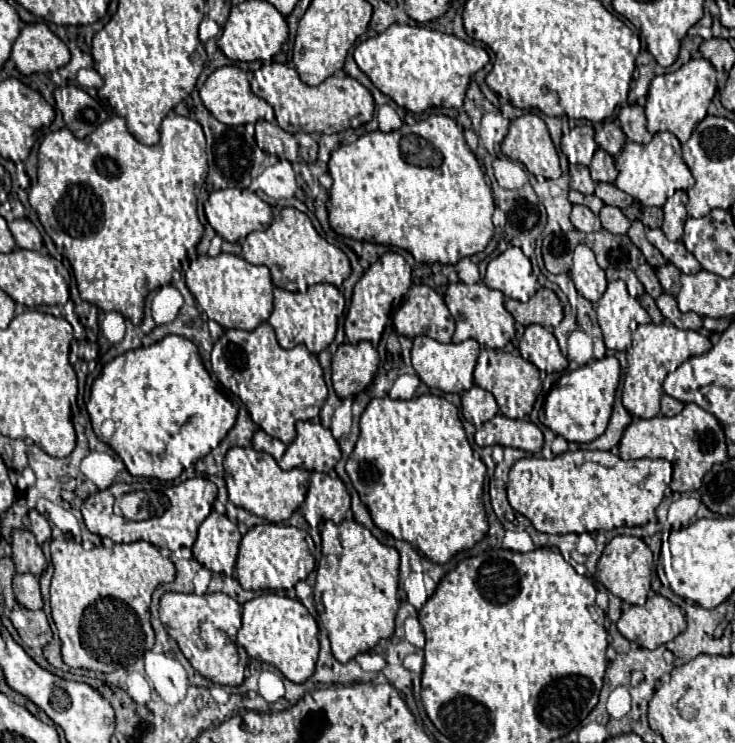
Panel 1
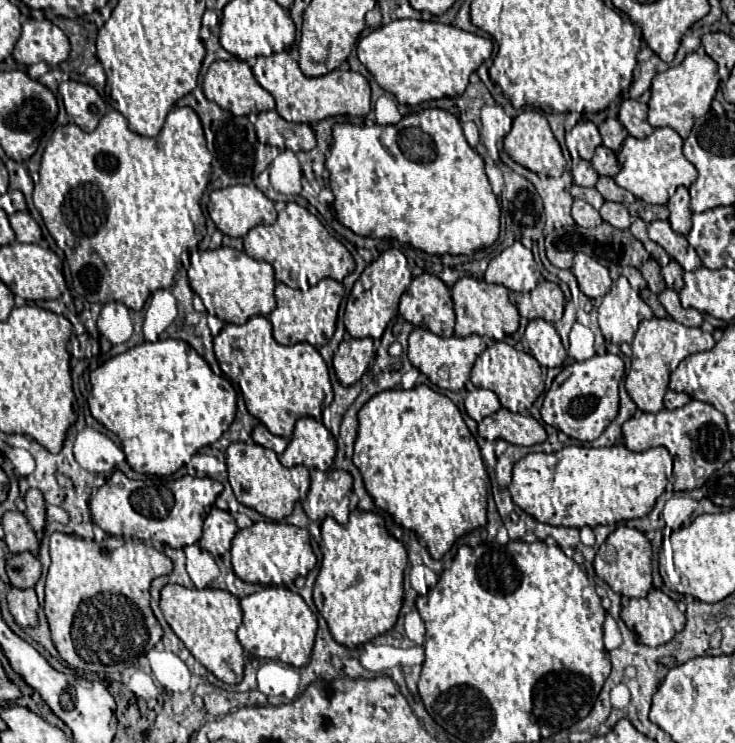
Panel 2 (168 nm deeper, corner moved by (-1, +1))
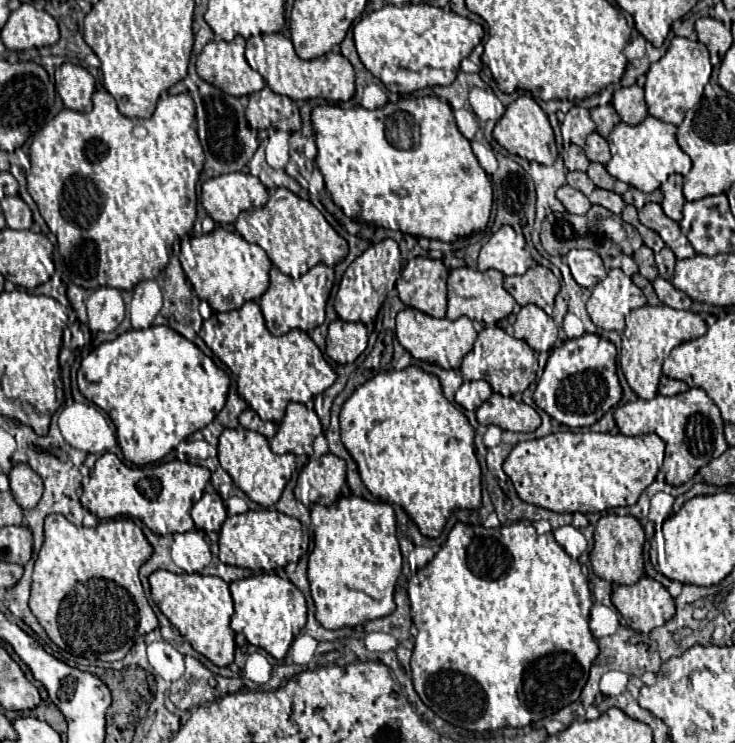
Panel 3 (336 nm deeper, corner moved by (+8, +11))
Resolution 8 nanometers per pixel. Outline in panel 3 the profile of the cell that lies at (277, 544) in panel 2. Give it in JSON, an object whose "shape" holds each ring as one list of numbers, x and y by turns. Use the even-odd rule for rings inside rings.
{"shape":[[248,510,244,514,228,516,220,530,220,554,224,564,248,568,254,572,274,572,288,562,298,562,308,552,308,544,302,536,302,524,276,510]]}

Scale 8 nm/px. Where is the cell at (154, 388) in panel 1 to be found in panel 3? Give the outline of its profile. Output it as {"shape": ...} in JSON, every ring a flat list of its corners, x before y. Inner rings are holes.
{"shape":[[168,326,128,330,120,334,116,340,104,342,96,350,92,350,82,360,78,370,78,388,82,396,110,416,110,420,116,426,116,436,124,458,136,466,162,460,182,440,210,424,226,404,228,386,228,374,220,366,216,366,212,358,198,350,196,344,192,344]]}

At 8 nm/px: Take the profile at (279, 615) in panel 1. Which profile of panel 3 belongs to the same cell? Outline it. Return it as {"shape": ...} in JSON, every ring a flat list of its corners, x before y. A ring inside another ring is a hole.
{"shape":[[258,574,230,582,230,592,234,598,234,616,230,620,230,628,244,634,250,644,264,648,276,660,282,660,292,640,306,624,306,600,302,592,290,580,276,574]]}

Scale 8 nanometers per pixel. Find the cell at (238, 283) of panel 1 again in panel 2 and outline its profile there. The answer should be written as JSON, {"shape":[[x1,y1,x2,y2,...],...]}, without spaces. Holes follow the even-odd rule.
{"shape":[[215,248,215,250,196,250,191,253,187,276,192,290,199,294,209,314,223,322,243,324,253,316,269,316,275,308,275,276,273,266,263,260,251,258,247,252,235,248]]}

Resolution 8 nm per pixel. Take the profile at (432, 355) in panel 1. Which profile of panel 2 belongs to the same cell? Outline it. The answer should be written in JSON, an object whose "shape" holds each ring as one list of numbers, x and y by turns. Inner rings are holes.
{"shape":[[413,328,413,332,409,334,409,360,415,368,419,368,429,380,431,384,443,388,443,390,463,390,469,384,469,372,475,364,475,358,487,348,487,344,483,342,481,336,471,334,465,338,457,338,457,336,437,336,433,332,425,332,425,328]]}

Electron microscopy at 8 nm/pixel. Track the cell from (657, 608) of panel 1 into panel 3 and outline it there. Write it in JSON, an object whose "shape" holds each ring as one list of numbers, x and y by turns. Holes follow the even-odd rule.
{"shape":[[642,576,634,586,616,586,612,592,612,604,628,626,642,634,662,626,676,612,674,598,668,590,648,576]]}

